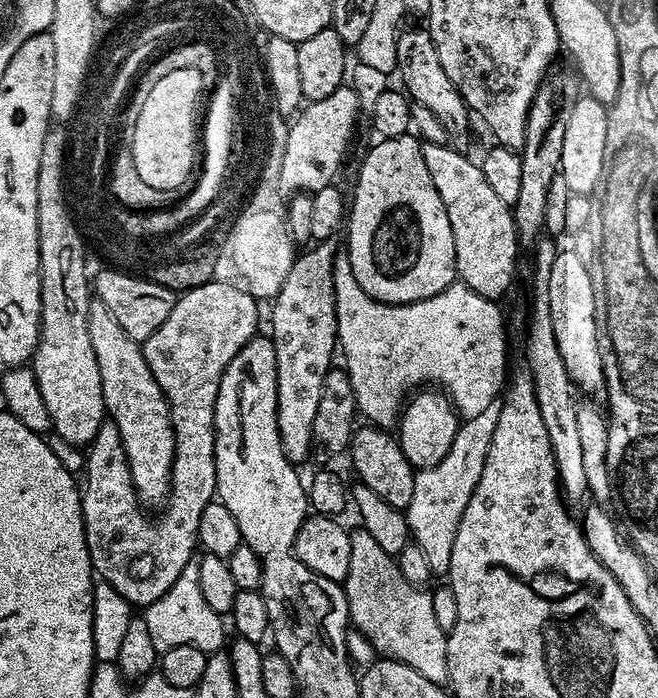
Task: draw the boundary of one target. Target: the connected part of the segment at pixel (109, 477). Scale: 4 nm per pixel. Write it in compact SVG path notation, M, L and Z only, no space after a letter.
M209 279L205 284L198 284L187 289L185 296L181 295L177 299L174 310L170 310L170 318L166 318L166 322L162 322L162 326L158 326L158 330L154 330L154 334L150 334L148 340L143 341L144 357L150 366L150 374L154 374L154 378L158 382L160 389L164 391L164 397L168 400L168 406L172 410L172 429L176 435L176 453L172 459L172 487L168 493L166 503L163 505L164 513L160 516L160 521L157 524L151 524L144 517L145 509L142 507L139 500L136 499L136 491L132 485L130 478L130 470L128 469L128 459L124 457L124 447L120 441L118 430L110 422L105 422L98 430L98 434L94 434L91 444L86 448L86 467L82 473L83 479L88 481L82 484L82 495L80 497L80 509L82 510L82 518L84 519L84 533L86 534L86 546L90 554L90 562L92 563L93 573L103 583L114 586L114 590L118 590L118 594L122 594L122 598L126 598L128 603L133 606L147 606L158 599L162 598L178 580L178 576L182 574L182 570L190 561L194 559L194 552L197 551L198 541L198 521L202 518L202 510L206 510L206 506L216 496L216 399L218 398L218 386L222 374L226 370L226 366L230 366L232 359L238 354L238 350L242 350L242 346L246 346L246 342L250 342L252 337L257 335L258 328L256 323L260 320L260 308L257 297L243 287L237 286L232 282Z

